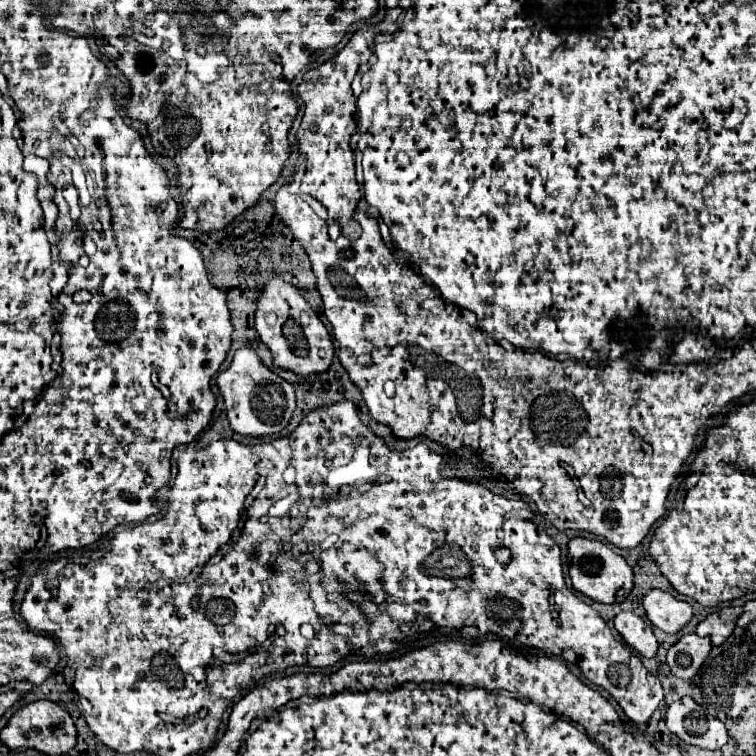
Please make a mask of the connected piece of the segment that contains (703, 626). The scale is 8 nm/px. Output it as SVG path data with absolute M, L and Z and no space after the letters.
M722 607L718 613L710 613L698 623L696 633L700 637L710 637L712 645L722 645L736 627L736 617L740 617L742 607Z

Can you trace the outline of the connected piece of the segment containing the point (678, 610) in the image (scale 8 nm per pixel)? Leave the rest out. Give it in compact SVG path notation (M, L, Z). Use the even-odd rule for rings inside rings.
M650 589L642 603L652 625L666 633L678 633L692 619L692 607L662 589Z

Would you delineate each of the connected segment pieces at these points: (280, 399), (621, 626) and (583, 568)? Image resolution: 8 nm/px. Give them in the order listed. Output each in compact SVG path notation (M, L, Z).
M240 347L234 353L234 359L228 365L228 369L218 375L216 385L226 403L230 427L240 435L262 437L262 435L280 433L288 425L296 407L294 387L288 381L284 381L278 373L270 371L260 361L260 357L248 347Z
M620 611L614 617L614 627L622 635L622 639L634 651L638 651L642 657L654 657L656 655L656 649L658 649L656 637L654 637L652 629L644 623L642 617L638 617L632 611Z
M574 537L568 543L568 559L572 587L578 589L582 595L600 603L620 603L630 595L630 589L634 585L634 573L626 559L614 553L606 543L586 537Z

